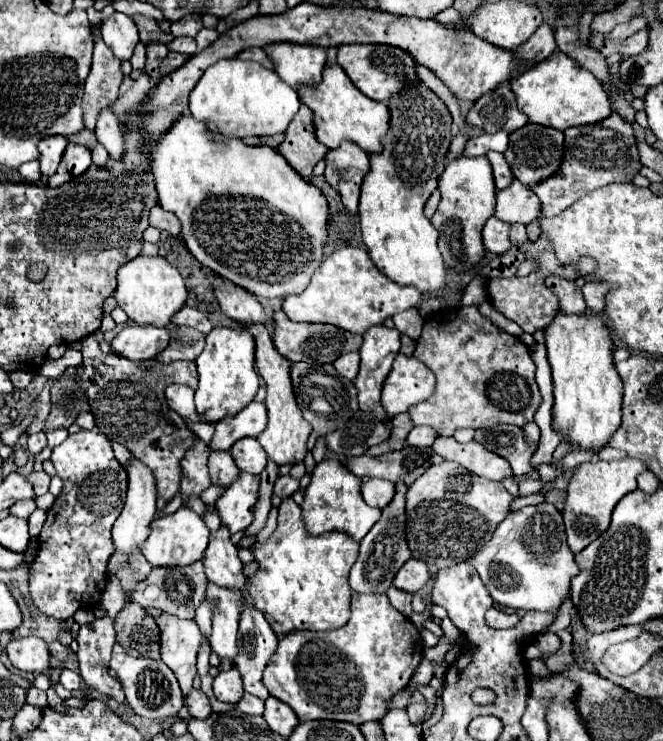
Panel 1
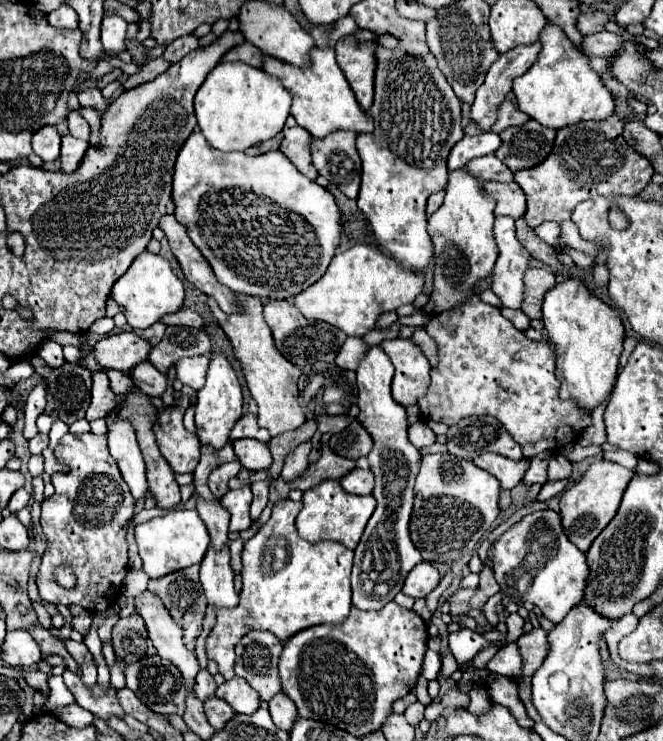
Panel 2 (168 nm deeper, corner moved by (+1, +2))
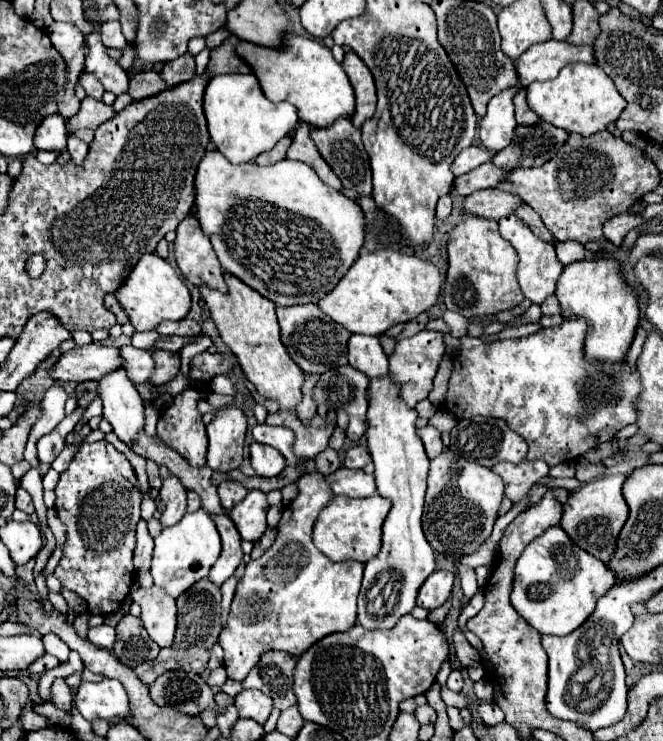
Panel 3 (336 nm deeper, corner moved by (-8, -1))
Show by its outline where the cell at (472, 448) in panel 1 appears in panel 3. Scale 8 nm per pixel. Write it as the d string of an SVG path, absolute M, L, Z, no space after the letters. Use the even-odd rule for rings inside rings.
M522 460L520 464L510 464L510 462L500 462L492 468L498 476L502 476L504 484L506 484L506 498L510 498L514 504L524 500L530 492L530 488L548 474L548 464L542 460Z

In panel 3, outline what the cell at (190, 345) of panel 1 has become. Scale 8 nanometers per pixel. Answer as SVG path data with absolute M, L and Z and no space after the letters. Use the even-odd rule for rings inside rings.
M154 350L152 358L156 360L156 374L152 374L152 384L162 386L170 382L180 372L180 354L166 350Z

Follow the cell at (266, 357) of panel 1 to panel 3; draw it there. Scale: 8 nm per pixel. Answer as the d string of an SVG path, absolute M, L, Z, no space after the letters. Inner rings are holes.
M224 272L224 280L228 286L226 294L208 286L200 286L202 298L212 314L220 338L236 354L244 376L258 388L258 392L266 398L278 400L280 410L294 412L294 406L302 400L300 388L304 384L304 372L296 362L292 362L284 344L280 342L280 330L274 314L276 304L228 272Z

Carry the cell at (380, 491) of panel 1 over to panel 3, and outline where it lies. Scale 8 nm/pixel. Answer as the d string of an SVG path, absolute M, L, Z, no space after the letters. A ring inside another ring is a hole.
M338 468L336 472L324 476L328 478L328 484L336 496L350 496L350 498L368 498L376 494L376 482L372 474L366 474L364 470L348 470Z

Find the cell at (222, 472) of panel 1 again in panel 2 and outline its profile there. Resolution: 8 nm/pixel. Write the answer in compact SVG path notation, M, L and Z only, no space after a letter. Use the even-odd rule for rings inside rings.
M235 459L235 461L223 463L223 465L219 465L217 469L211 471L211 475L209 475L209 489L213 491L213 495L217 499L221 499L227 493L227 489L229 489L227 483L229 483L231 477L235 477L239 473L239 469L241 469L241 463Z

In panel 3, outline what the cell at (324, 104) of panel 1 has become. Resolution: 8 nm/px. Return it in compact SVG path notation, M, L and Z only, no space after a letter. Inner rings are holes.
M290 32L288 40L284 40L284 48L260 48L258 44L240 40L236 52L260 80L266 98L272 102L288 100L296 106L300 120L310 126L326 128L336 118L346 118L354 112L354 90L346 72L334 60L332 52L324 44L318 44L318 40Z

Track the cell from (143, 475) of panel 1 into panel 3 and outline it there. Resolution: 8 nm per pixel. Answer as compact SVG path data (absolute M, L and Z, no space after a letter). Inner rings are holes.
M124 368L98 380L98 396L104 404L104 418L112 424L124 444L132 444L144 428L144 402Z

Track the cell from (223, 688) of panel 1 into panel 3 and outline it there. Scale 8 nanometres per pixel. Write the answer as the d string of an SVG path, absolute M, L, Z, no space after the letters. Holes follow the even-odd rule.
M242 690L234 700L240 718L256 720L258 724L264 724L272 712L272 700L270 696L258 692L258 690Z

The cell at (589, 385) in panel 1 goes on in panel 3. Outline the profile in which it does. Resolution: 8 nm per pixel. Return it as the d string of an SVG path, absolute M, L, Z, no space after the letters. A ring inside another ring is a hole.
M584 258L584 260L564 266L564 272L558 280L556 298L560 300L564 318L584 318L590 324L588 334L586 334L586 346L584 346L586 358L610 360L610 362L620 362L626 358L634 332L636 332L636 326L638 326L638 294L624 280L616 258L590 258L590 260Z

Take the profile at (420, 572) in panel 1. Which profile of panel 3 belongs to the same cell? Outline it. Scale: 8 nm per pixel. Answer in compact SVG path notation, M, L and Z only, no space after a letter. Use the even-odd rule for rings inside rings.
M436 570L434 574L430 574L418 592L418 606L426 610L436 610L438 606L442 606L450 596L452 582L454 574L448 570Z

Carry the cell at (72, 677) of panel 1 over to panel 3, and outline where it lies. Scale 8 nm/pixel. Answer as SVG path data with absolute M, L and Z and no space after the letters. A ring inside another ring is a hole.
M102 680L98 684L80 684L74 696L76 710L88 720L110 720L114 716L128 716L128 696L118 680Z

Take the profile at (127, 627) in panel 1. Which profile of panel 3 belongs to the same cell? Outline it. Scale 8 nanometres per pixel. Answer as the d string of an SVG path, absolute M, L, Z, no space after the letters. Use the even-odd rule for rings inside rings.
M126 614L116 626L116 642L112 650L120 658L120 662L130 668L154 660L160 652L160 648L144 630L142 620L130 614Z

